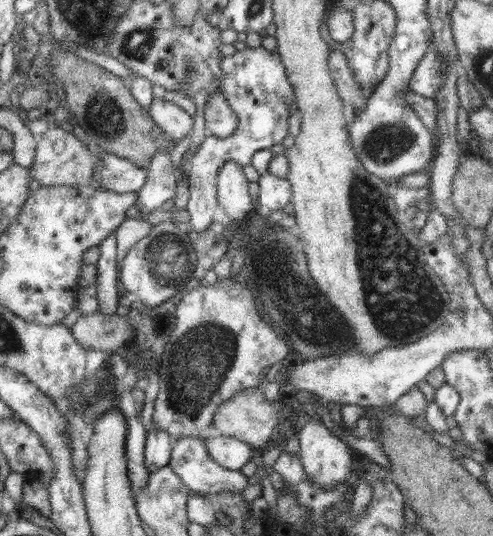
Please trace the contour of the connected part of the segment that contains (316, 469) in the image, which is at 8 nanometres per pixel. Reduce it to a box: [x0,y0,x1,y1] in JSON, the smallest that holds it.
[299,420,352,489]

